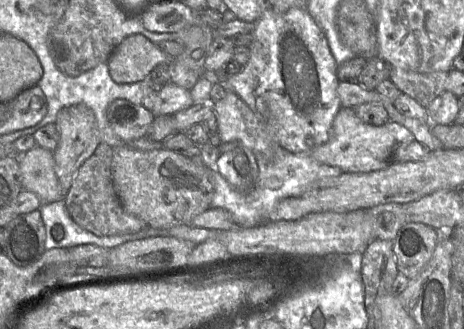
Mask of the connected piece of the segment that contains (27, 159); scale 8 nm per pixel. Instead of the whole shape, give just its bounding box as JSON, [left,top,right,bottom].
[18,145,64,204]

